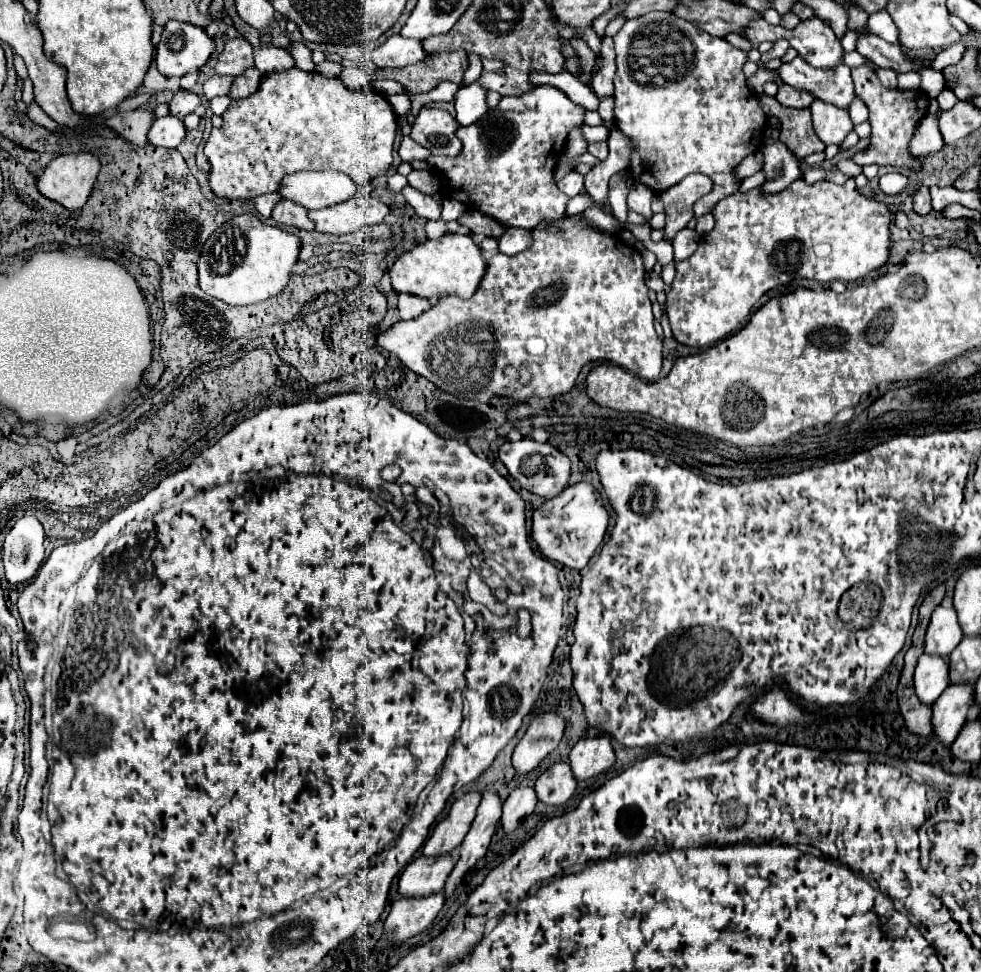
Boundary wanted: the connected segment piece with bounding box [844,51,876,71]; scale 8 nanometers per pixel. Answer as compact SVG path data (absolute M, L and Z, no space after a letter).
M852 51L852 53L846 53L846 55L844 55L844 63L846 63L848 67L852 67L852 69L854 69L854 67L858 67L858 65L868 65L870 69L874 69L874 71L876 71L874 63L870 63L868 59L864 59L864 57L862 57L862 55L858 53L858 51Z

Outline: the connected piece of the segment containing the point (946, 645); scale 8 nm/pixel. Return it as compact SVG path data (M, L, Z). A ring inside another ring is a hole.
M942 605L936 607L936 611L932 613L928 631L926 631L926 649L924 653L928 655L950 655L950 651L954 647L958 647L958 643L962 641L962 629L958 625L956 619L956 611L954 609L944 609Z

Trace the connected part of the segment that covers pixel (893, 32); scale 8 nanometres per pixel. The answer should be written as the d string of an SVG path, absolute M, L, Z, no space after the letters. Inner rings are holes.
M878 11L878 13L872 13L868 17L868 31L872 35L882 37L888 43L896 43L898 41L898 29L896 29L892 17L886 11Z

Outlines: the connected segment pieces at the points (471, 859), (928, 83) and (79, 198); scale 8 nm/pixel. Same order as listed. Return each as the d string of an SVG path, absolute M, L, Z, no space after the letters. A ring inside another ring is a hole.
M484 793L480 807L478 807L478 815L466 835L466 839L460 843L460 847L456 849L458 861L452 869L452 875L446 879L446 887L444 887L444 897L450 897L454 893L454 889L458 887L458 883L462 881L462 877L466 875L466 871L480 859L486 855L486 849L490 845L490 839L496 831L496 823L500 821L502 815L502 803L498 799L498 795L494 793Z
M922 67L922 71L918 73L922 77L922 85L920 89L928 95L928 97L938 97L940 91L944 89L944 75L932 67Z
M92 153L58 155L38 177L38 191L64 205L82 209L96 185L100 161Z

